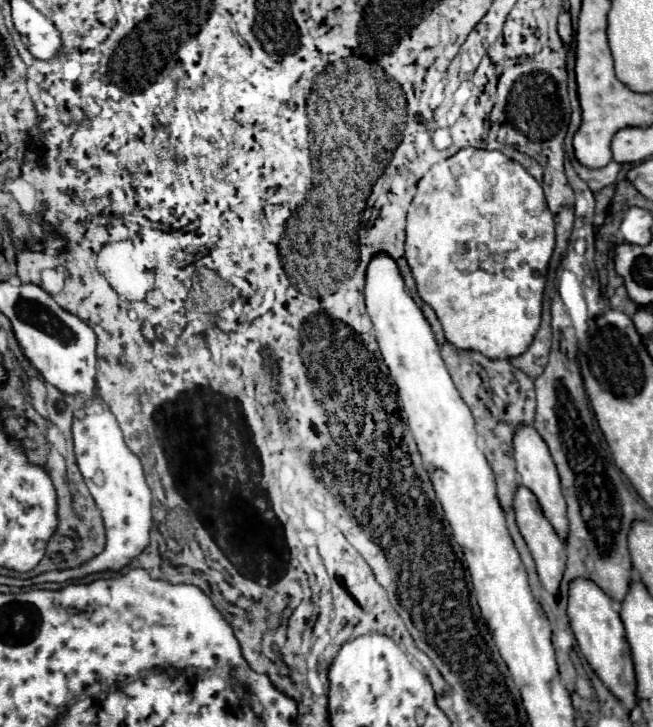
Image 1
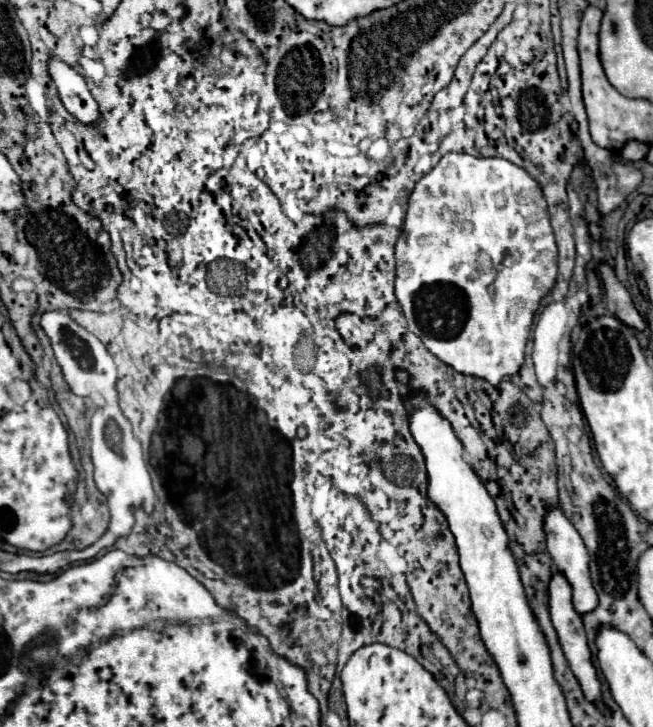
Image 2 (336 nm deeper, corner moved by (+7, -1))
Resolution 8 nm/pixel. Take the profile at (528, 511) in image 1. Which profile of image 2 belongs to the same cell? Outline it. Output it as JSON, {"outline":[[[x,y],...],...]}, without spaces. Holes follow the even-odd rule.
{"outline":[[[553,571],[551,575],[551,581],[549,581],[549,613],[551,613],[551,621],[553,621],[553,627],[557,631],[557,637],[559,637],[559,643],[563,647],[563,653],[569,661],[569,667],[571,671],[575,673],[577,681],[581,683],[581,689],[585,693],[585,697],[593,703],[599,701],[599,681],[597,681],[597,673],[595,673],[595,667],[591,663],[591,651],[587,647],[587,637],[585,637],[585,629],[583,629],[583,623],[581,623],[581,615],[575,611],[573,607],[573,601],[571,601],[571,585],[569,581],[565,579],[565,575],[561,571]]]}

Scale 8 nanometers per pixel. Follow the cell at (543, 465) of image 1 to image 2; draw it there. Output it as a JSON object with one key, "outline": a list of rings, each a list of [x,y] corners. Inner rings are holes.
{"outline":[[[549,505],[545,511],[545,521],[543,521],[543,531],[547,537],[547,551],[553,559],[553,565],[569,579],[571,589],[573,589],[573,605],[577,609],[577,613],[587,613],[593,611],[597,607],[597,593],[591,585],[591,577],[589,577],[589,553],[577,533],[577,529],[571,525],[571,521],[563,515],[561,509],[557,509],[555,505]]]}

